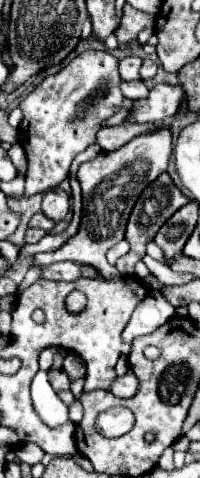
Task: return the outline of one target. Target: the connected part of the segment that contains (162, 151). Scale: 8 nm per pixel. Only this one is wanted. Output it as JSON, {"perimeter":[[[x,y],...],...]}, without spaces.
{"perimeter":[[[163,126],[155,134],[137,136],[135,140],[131,140],[129,144],[125,144],[115,152],[101,152],[95,160],[83,162],[79,166],[79,182],[83,190],[83,218],[81,218],[79,232],[73,238],[69,238],[59,250],[35,254],[33,260],[43,266],[61,260],[91,264],[99,268],[105,280],[121,280],[123,274],[105,260],[105,254],[119,240],[123,240],[127,216],[131,214],[133,204],[137,202],[145,186],[149,186],[159,174],[167,170],[169,158],[171,158],[169,128]]]}

